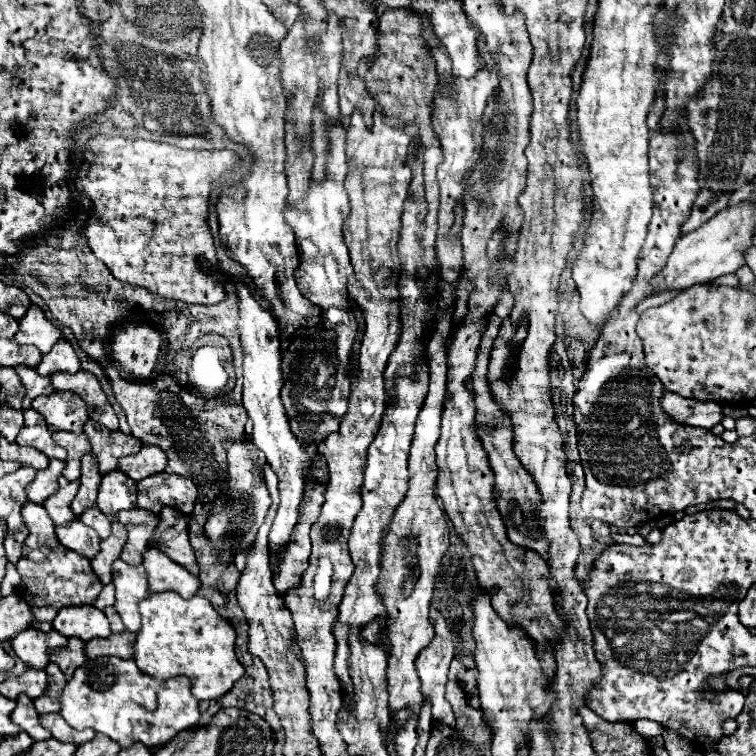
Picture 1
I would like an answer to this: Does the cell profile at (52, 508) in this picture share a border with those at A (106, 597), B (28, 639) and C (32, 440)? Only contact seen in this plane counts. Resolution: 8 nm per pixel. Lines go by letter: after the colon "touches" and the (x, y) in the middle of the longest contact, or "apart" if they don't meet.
A: apart
B: apart
C: apart

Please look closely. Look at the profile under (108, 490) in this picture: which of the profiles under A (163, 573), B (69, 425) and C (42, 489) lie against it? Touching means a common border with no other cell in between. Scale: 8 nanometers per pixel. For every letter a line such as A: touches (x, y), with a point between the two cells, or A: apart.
A: apart
B: apart
C: apart

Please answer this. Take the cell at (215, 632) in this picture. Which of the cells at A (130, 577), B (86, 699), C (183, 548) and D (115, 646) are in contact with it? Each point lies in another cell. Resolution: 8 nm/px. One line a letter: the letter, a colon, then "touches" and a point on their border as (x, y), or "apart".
A: touches (140, 612)
B: touches (166, 679)
C: apart
D: touches (133, 645)

